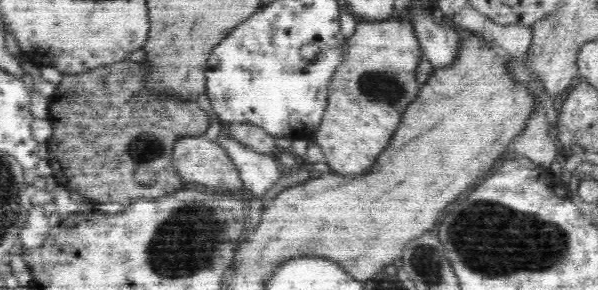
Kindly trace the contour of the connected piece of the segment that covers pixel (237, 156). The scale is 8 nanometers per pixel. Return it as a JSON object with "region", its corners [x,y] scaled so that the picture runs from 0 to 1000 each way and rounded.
{"region":[[[373,445],[366,455],[363,493],[370,497],[385,548],[395,566],[400,603],[405,614],[406,648],[416,652],[421,666],[421,690],[413,697],[415,762],[423,776],[433,769],[433,714],[440,714],[438,672],[443,672],[470,610],[470,590],[457,545],[463,531],[443,534],[413,510],[405,493],[388,486],[375,466]]]}

